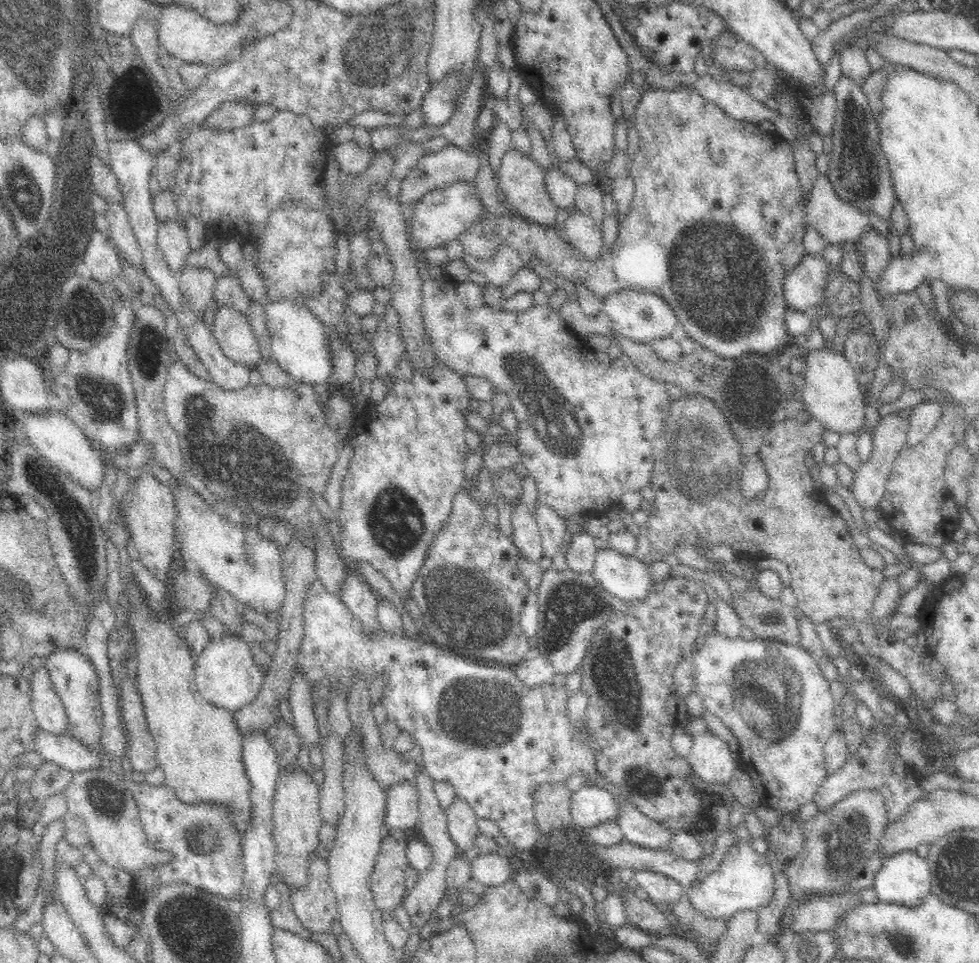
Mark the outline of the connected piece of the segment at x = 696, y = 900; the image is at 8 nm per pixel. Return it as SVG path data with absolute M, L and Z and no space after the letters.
M749 842L732 844L724 854L717 871L708 875L694 888L685 888L685 894L700 913L709 918L728 919L738 912L758 912L768 908L774 900L776 877L765 855L754 852Z

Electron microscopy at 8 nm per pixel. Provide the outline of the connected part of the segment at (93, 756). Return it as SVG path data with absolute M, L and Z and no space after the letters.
M42 729L32 734L33 755L41 762L54 763L71 773L105 766L98 753L92 753L68 734L52 734Z

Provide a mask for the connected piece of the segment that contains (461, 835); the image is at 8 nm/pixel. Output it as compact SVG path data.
M456 796L446 808L445 815L448 834L458 851L462 848L474 848L474 838L478 831L477 818L472 806Z

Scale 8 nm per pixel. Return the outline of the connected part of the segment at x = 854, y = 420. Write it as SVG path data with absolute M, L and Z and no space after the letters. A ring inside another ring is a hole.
M822 346L814 347L804 359L802 395L808 413L822 424L826 432L840 435L856 432L865 422L866 393L859 386L857 374L854 367L850 366L850 361L843 352Z

